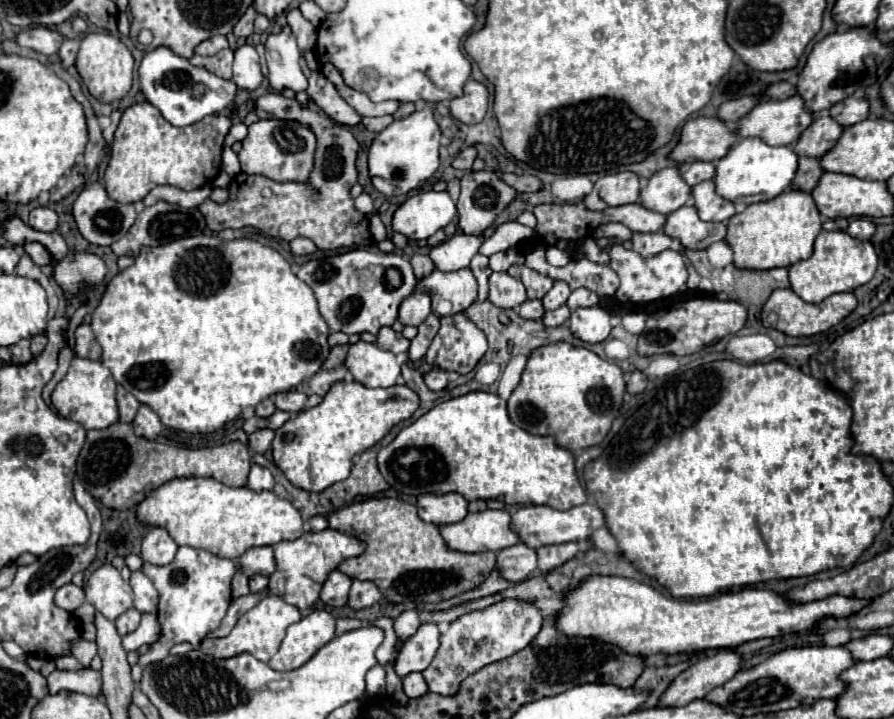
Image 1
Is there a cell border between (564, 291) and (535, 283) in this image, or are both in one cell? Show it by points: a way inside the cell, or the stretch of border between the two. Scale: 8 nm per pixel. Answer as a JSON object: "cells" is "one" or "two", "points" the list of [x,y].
{"cells":"two","points":[[542,299],[552,289],[552,286],[554,285],[555,281]]}

